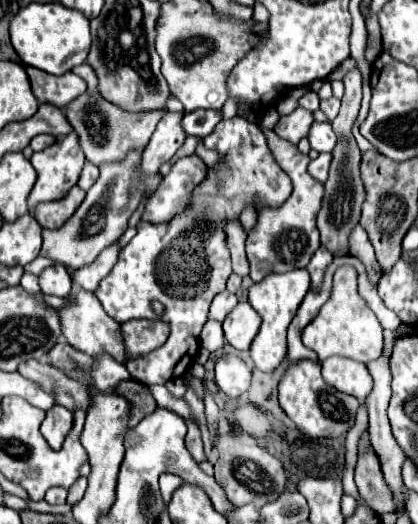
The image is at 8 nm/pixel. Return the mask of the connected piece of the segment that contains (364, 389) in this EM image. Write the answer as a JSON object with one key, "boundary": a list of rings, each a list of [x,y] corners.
{"boundary":[[[332,356],[322,362],[322,376],[332,388],[358,398],[358,402],[364,402],[372,390],[372,376],[366,364],[356,360]]]}

